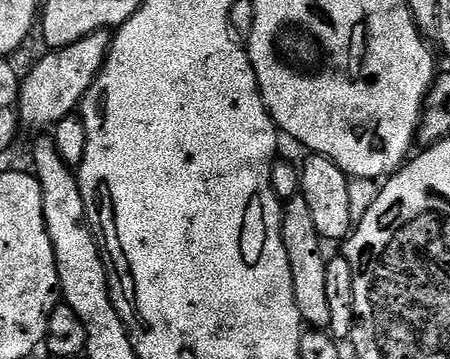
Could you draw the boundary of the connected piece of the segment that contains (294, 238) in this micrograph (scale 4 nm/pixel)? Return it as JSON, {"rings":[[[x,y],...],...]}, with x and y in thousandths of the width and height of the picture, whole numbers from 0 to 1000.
{"rings":[[[660,543],[629,563],[622,630],[636,721],[644,721],[644,766],[653,777],[653,844],[662,844],[669,897],[696,916],[727,919],[733,900],[733,852],[724,836],[729,716],[720,705],[716,666],[698,632],[698,596],[676,549]]]}

